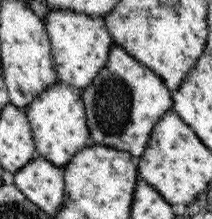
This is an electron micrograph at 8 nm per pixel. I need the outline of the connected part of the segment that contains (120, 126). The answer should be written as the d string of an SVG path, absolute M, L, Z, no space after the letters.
M111 45L105 65L91 85L79 92L91 139L94 144L141 157L153 127L172 109L172 92L158 75L131 57L122 46Z

